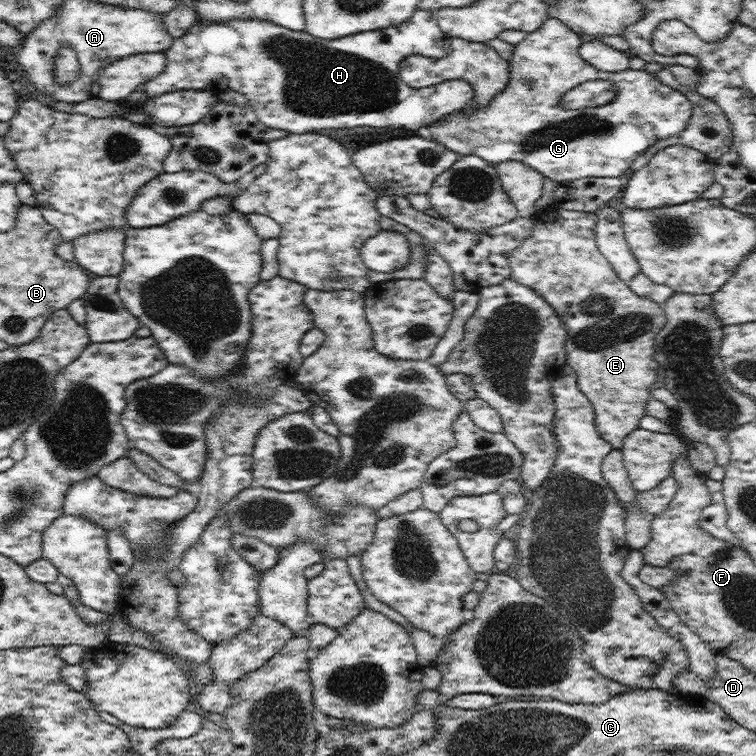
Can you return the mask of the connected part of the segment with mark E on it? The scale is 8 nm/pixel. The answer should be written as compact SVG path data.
M557 203L534 214L533 229L519 248L509 258L511 279L535 290L552 306L567 326L569 333L565 340L567 364L577 376L578 388L593 404L596 428L613 449L622 449L624 438L639 427L646 415L646 404L652 398L652 384L656 382L659 362L654 356L655 336L666 324L667 316L662 305L650 298L638 296L629 283L618 278L612 265L597 248L597 214L566 210Z

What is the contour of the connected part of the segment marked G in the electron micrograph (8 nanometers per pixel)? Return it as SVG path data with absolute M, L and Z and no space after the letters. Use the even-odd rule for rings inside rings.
M557 18L544 19L542 26L517 44L509 62L509 81L504 90L493 96L492 102L476 112L456 112L429 125L432 138L452 152L476 155L486 162L522 162L558 183L579 178L602 176L626 178L631 164L644 154L646 148L662 138L679 135L693 114L692 102L681 91L663 84L656 75L644 69L604 72L586 62L580 54L583 41L565 22ZM587 80L612 81L617 86L617 97L608 105L579 110L560 107L560 97Z

